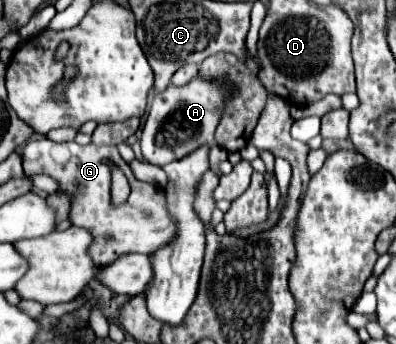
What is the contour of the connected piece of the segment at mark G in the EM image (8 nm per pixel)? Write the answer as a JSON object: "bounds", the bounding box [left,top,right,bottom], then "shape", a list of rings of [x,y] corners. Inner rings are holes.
{"bounds":[21,137,179,267],"shape":[[[41,137],[27,141],[21,153],[21,161],[27,173],[47,173],[59,181],[59,191],[73,195],[71,221],[77,227],[85,227],[95,237],[95,245],[91,245],[91,257],[97,267],[105,267],[129,253],[153,255],[155,251],[175,241],[179,227],[177,219],[167,209],[165,191],[157,185],[135,179],[129,165],[121,159],[117,147],[97,147],[95,143],[77,145],[75,141],[55,143],[47,137]],[[113,167],[119,167],[131,185],[131,195],[123,205],[111,203]]]}

